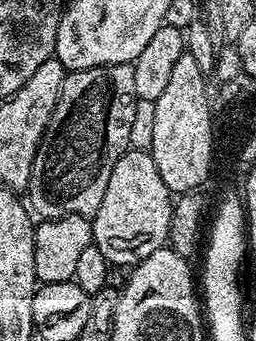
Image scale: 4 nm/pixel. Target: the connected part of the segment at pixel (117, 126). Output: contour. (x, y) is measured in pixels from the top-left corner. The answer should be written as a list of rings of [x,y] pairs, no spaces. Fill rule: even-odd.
[[[132,63],[98,66],[68,73],[59,93],[57,108],[47,126],[47,133],[37,148],[37,156],[33,160],[33,172],[25,191],[30,209],[40,219],[60,218],[70,214],[93,216],[97,212],[101,196],[105,196],[105,184],[109,184],[109,176],[113,176],[113,164],[117,164],[117,160],[131,145],[129,132],[133,125],[135,103],[139,99],[135,83],[135,67]]]

